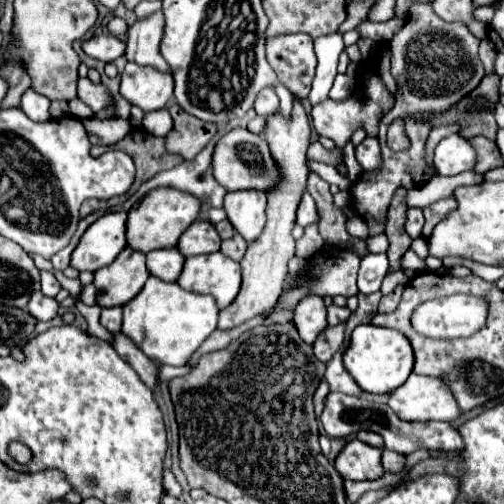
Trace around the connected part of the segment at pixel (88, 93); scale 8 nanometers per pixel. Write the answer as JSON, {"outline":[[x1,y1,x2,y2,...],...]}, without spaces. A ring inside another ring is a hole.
{"outline":[[79,79,77,95,79,95,79,99,81,99,83,103,87,103,95,113,97,113,97,111,103,111,103,109,107,109,107,107,113,105,113,95,111,95,111,91,109,91,103,83,95,85,95,83,91,83,89,79]]}

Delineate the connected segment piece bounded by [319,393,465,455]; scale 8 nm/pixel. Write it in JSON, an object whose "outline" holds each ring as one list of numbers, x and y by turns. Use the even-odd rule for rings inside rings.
{"outline":[[329,393,325,401,325,409,321,413,323,429,329,437,351,437,357,431,375,431,383,437,385,447,389,451,397,451,401,455,409,455,417,449,429,449,429,451,445,451,445,453,461,453,463,451,463,439,459,431,451,423,443,421,425,421,425,423,407,423,401,421,395,413,391,413,389,405,373,403,367,399,343,395,343,393]]}

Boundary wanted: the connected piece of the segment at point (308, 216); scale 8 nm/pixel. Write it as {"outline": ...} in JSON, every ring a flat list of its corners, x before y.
{"outline":[[303,193,303,199,301,199,299,209,297,209,297,225,307,227,307,225,317,223,317,221,319,221,319,213,317,213,315,201,309,193]]}

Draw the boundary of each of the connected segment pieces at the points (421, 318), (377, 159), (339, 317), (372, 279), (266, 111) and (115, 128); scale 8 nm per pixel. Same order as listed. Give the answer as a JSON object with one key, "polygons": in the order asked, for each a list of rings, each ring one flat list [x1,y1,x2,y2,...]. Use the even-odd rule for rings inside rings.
{"polygons":[[[455,294,421,303,413,313,413,327,421,335,437,337,437,339,453,339,453,337,469,337,477,333,485,325,487,317,487,301,473,295]],[[365,137,365,141,357,147,357,161,365,171,379,169,379,165,383,163,383,157,381,157,379,141,375,137]],[[331,305,327,309,327,321,329,325,339,325,339,323,347,323,351,311,347,307,337,307,337,305]],[[378,253,365,255,361,259,361,267,359,267,359,291,361,293,373,293,379,291,383,277,389,271,389,260,386,253]],[[263,89,263,91,257,95,255,111,257,111,257,115,261,115,261,117,271,117,271,115,275,115,275,111,279,111,279,97,275,95,273,89]],[[117,115,113,119,83,119,83,125,92,145,115,145,131,131,131,123]]]}

